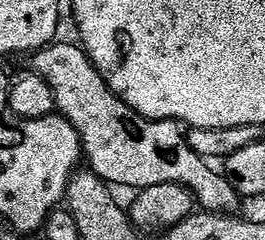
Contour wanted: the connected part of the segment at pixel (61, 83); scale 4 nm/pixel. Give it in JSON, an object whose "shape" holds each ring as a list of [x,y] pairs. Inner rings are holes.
{"shape":[[[54,43],[32,54],[31,67],[55,91],[57,113],[75,127],[88,168],[110,186],[126,185],[132,191],[159,187],[159,183],[185,185],[204,212],[229,215],[239,202],[235,187],[224,172],[217,173],[206,158],[191,151],[188,136],[175,121],[152,121],[141,117],[107,87],[103,75],[91,63],[80,44]]]}

